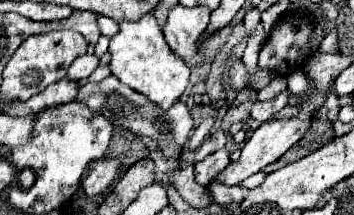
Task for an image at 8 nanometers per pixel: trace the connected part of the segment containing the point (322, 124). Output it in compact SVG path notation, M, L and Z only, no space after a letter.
M315 120L315 122L311 124L311 128L307 130L307 134L305 134L291 150L287 150L279 160L275 160L273 164L265 166L263 172L269 174L269 172L273 172L273 170L277 170L277 168L283 168L283 166L287 166L287 164L291 164L291 162L297 162L297 160L305 158L307 154L319 150L321 146L325 146L325 144L331 142L333 138L335 138L333 124L327 122L327 120Z

